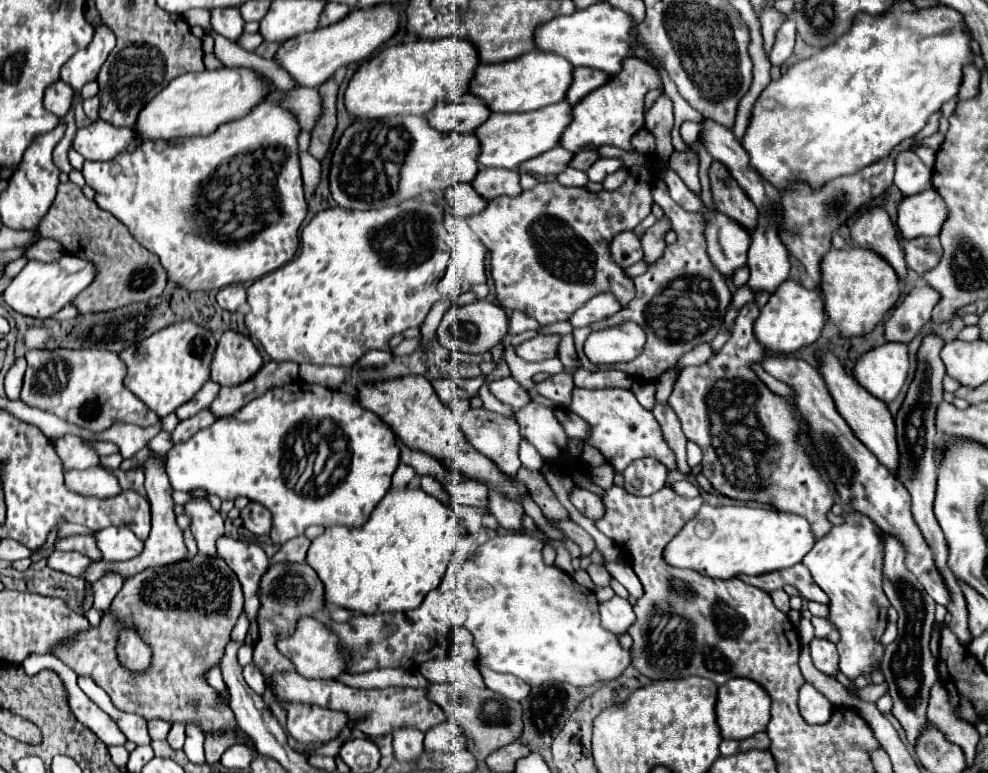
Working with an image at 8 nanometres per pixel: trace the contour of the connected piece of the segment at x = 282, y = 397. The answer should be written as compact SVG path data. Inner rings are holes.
M294 381L286 387L274 387L264 395L246 403L240 411L220 417L214 425L198 431L188 441L178 443L166 455L166 473L178 491L202 487L222 500L248 497L262 503L272 513L270 539L276 545L290 541L304 533L308 525L364 525L374 507L390 489L390 479L400 463L400 447L396 445L394 431L374 413L362 409L360 401L346 391ZM328 445L330 455L320 475L306 469L306 461L314 461L318 447Z

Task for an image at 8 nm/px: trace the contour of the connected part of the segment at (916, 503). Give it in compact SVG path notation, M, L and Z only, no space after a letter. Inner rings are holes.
M928 333L922 339L922 347L918 351L918 365L916 365L916 373L914 379L910 383L910 389L906 393L906 399L896 415L896 429L898 429L898 449L900 449L900 467L898 467L898 479L902 481L902 485L910 491L912 497L912 513L914 519L918 523L918 527L922 529L922 535L926 535L926 541L930 543L930 547L936 553L936 563L938 569L942 571L942 575L948 581L950 593L952 593L952 603L948 607L948 611L952 613L952 621L948 623L948 629L962 641L962 645L966 645L966 639L970 639L970 631L968 631L968 611L966 611L966 601L964 595L956 583L954 573L948 569L946 559L948 559L948 551L946 551L946 539L942 535L942 529L932 513L932 503L934 503L934 491L936 491L936 465L934 465L934 447L936 447L936 409L942 403L942 395L944 395L944 385L942 379L946 377L946 369L944 363L940 359L940 351L944 347L942 337L938 337L936 333Z

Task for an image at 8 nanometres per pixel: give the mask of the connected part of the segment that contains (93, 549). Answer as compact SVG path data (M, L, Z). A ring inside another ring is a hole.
M90 533L56 539L56 549L60 549L60 551L82 551L90 559L100 559L100 551L98 551L98 547L94 543L94 537Z

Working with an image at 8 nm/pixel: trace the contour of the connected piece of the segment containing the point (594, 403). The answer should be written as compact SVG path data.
M574 387L572 391L572 405L570 409L586 419L592 427L592 435L588 439L590 445L602 451L606 461L614 465L618 473L624 473L624 469L640 459L640 457L654 457L660 463L664 463L670 471L676 469L676 459L674 451L670 451L662 429L658 427L658 421L654 419L652 411L644 409L634 397L630 389L580 389Z

